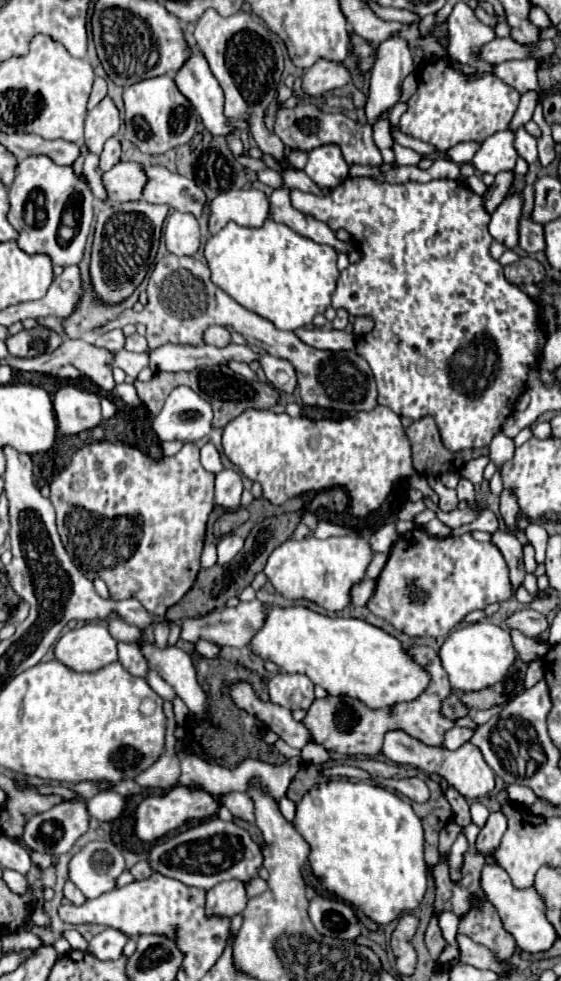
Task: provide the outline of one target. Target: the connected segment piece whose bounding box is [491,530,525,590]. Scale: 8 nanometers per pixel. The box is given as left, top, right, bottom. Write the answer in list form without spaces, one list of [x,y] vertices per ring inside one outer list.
[[[503,530],[493,532],[491,542],[501,550],[503,558],[507,560],[509,570],[511,570],[511,584],[513,584],[513,590],[517,590],[517,586],[521,586],[521,584],[523,584],[523,578],[525,578],[521,542],[519,542],[515,536],[509,536],[509,534],[503,532]]]

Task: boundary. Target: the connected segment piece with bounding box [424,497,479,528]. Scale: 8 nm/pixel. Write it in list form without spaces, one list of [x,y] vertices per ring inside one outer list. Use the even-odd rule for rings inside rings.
[[[424,498],[425,505],[428,509],[433,510],[437,514],[437,518],[449,526],[449,528],[459,528],[463,524],[469,524],[477,518],[479,510],[471,510],[471,508],[465,508],[465,510],[451,510],[451,512],[443,512],[438,508],[438,504],[432,502],[429,498]]]

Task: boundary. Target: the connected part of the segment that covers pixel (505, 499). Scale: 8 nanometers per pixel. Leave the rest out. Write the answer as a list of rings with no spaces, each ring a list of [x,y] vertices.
[[[503,490],[503,494],[501,494],[501,510],[499,512],[503,516],[503,522],[505,522],[507,532],[513,532],[515,530],[515,524],[517,524],[519,506],[517,506],[515,496],[511,496],[511,492],[507,492],[507,490]]]

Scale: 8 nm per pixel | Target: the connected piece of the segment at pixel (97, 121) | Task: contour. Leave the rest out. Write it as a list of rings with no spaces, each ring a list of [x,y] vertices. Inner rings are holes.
[[[103,98],[93,110],[87,112],[85,120],[85,148],[89,154],[101,154],[103,144],[119,132],[119,110],[111,98]]]

